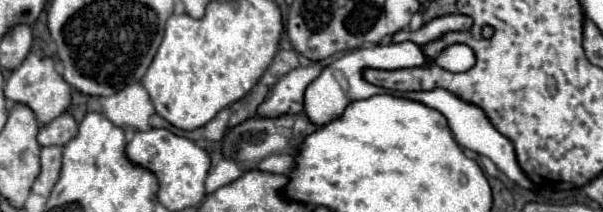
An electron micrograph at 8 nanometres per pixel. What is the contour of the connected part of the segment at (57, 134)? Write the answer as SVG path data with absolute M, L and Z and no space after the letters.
M64 112L58 118L54 118L50 124L40 128L38 142L40 146L64 146L76 136L76 130L78 130L76 120L72 118L70 112Z

